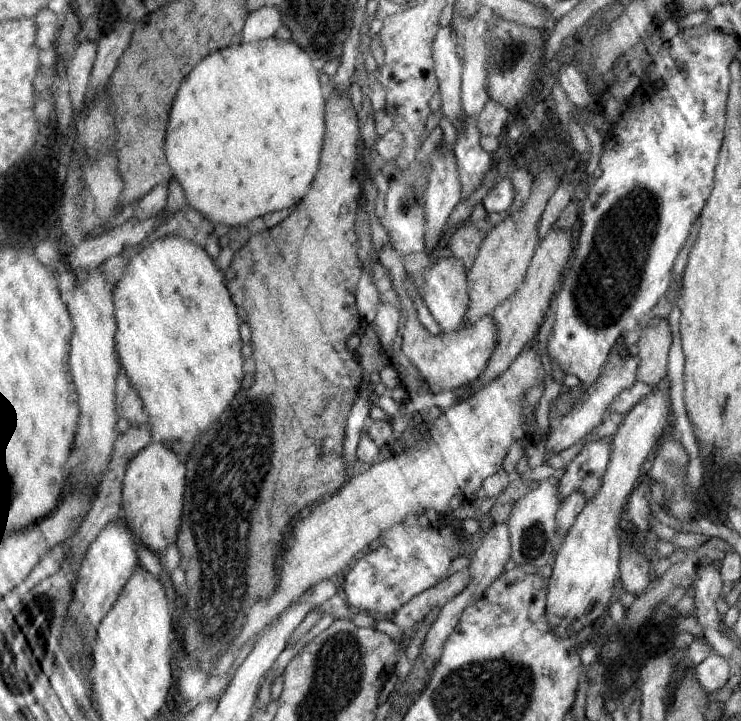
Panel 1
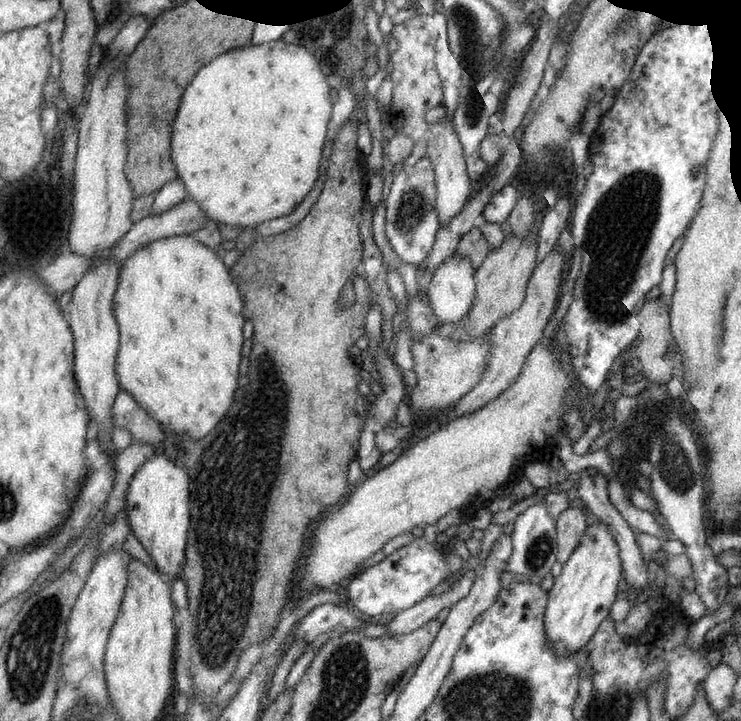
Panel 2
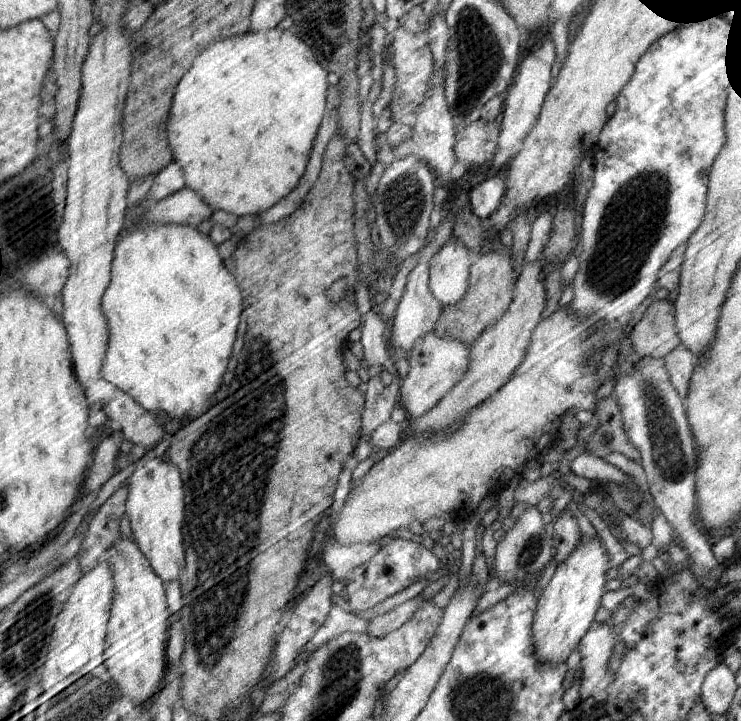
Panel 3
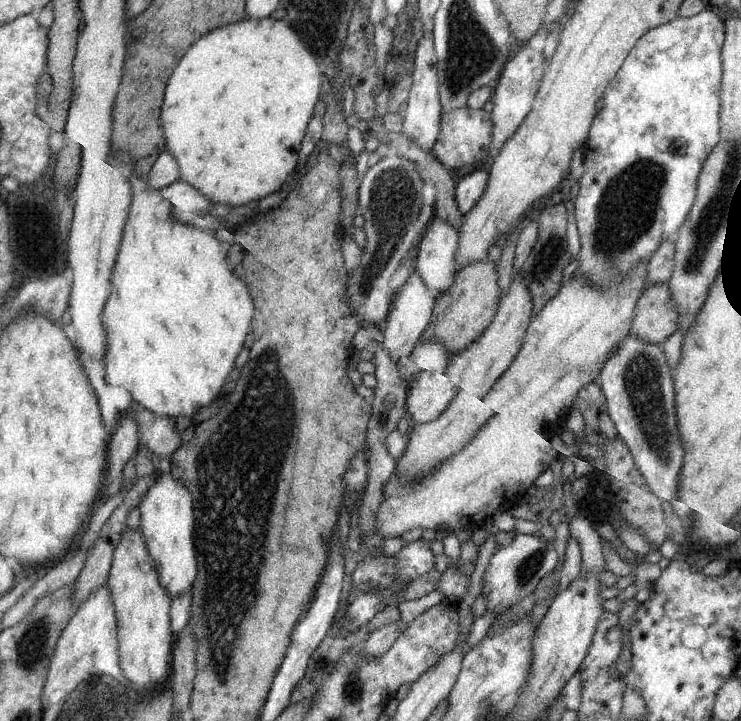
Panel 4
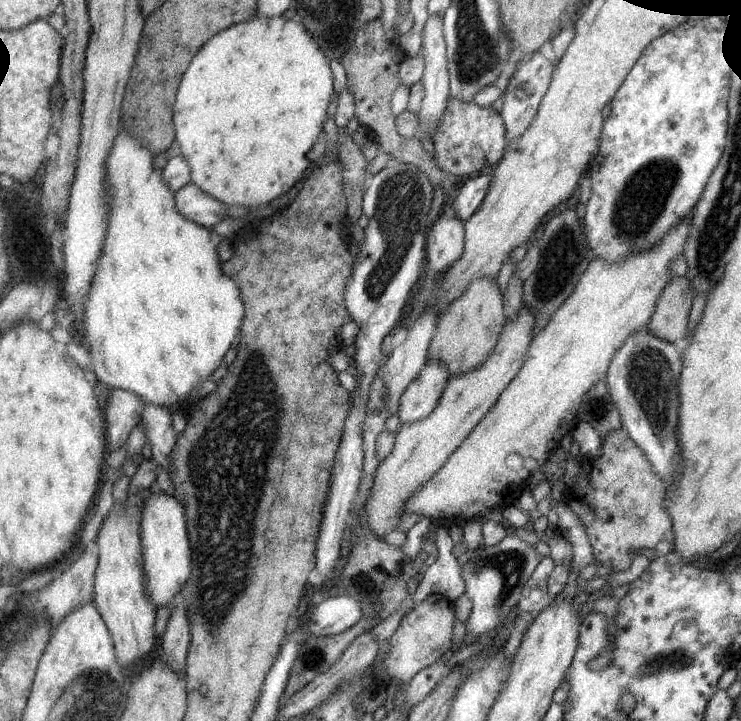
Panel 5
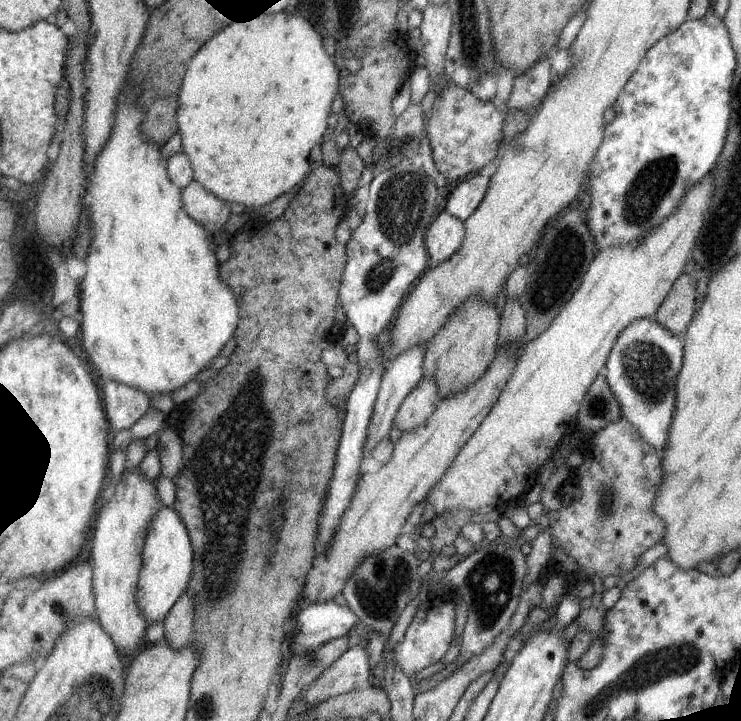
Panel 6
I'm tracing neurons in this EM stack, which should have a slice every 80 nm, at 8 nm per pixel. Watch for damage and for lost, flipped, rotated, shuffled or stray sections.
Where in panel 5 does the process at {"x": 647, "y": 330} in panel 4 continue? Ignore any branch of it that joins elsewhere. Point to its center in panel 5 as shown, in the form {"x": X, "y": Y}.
{"x": 670, "y": 320}

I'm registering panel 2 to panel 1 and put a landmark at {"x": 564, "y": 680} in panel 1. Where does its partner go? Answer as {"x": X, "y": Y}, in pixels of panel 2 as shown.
{"x": 569, "y": 688}

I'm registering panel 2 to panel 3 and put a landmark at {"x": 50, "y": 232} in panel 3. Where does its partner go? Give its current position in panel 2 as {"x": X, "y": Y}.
{"x": 55, "y": 240}

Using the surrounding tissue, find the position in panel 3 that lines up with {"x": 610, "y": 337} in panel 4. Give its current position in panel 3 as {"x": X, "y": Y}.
{"x": 619, "y": 342}

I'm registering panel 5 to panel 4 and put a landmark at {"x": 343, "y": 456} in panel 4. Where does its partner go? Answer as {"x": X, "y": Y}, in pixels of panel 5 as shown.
{"x": 334, "y": 451}

